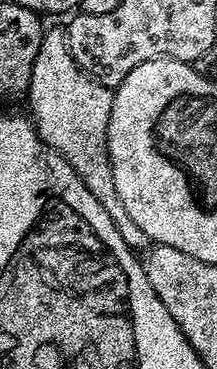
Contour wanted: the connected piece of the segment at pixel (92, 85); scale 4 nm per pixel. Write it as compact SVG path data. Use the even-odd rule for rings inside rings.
M62 25L51 29L48 27L42 35L27 91L32 112L31 121L40 139L51 149L58 151L75 168L76 174L87 184L88 191L107 210L129 249L134 252L144 251L150 245L149 237L131 219L119 199L106 148L106 130L110 122L113 90L82 72L70 54L65 31Z

